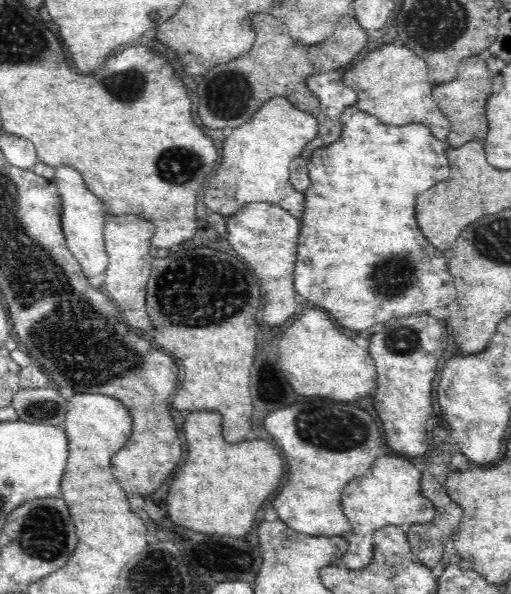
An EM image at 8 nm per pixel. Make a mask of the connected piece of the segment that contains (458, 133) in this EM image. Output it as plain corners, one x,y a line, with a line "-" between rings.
471,56
459,62
456,76
447,83
437,85
433,89
433,99
437,106
450,121
450,132
447,146
459,147
470,141
482,142
488,134
488,119
486,118
486,103
492,92
492,80
495,78
489,72
482,56

